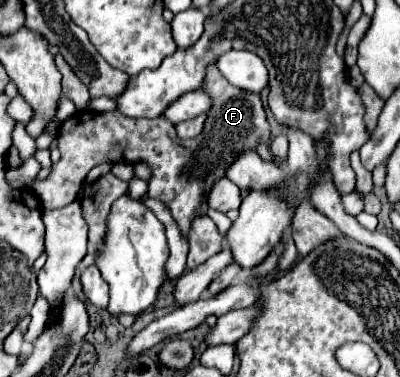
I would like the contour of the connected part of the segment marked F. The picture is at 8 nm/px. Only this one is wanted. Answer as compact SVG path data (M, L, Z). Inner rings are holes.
M216 65L208 67L202 89L210 91L212 109L208 113L202 135L186 141L176 135L174 125L164 117L134 119L118 111L74 113L58 127L58 149L62 153L60 161L52 165L48 179L36 181L32 185L42 207L58 209L76 201L80 183L84 183L88 171L98 163L144 161L152 169L152 179L148 181L148 197L166 203L180 229L188 233L192 219L208 209L206 199L208 191L212 189L212 183L224 177L232 159L236 159L236 153L254 149L258 143L266 143L270 137L270 127L258 93L248 93L232 87L222 77Z

